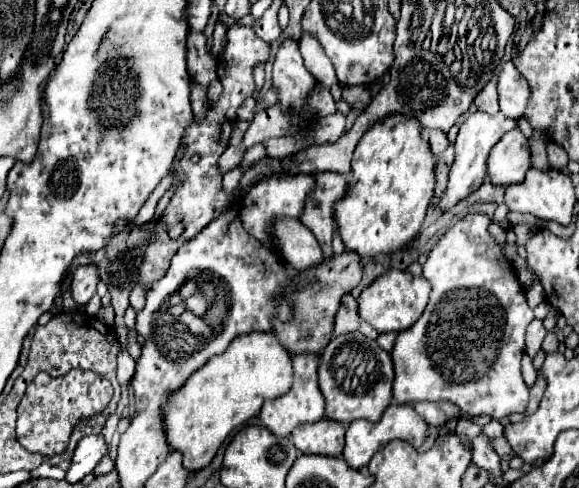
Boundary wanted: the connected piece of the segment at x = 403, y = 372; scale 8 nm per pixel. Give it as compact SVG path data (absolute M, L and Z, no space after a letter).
M467 214L451 230L447 230L441 236L441 240L431 248L431 252L427 256L427 262L423 264L423 278L429 280L431 286L433 286L431 300L429 300L423 316L411 328L397 334L397 340L395 340L395 346L393 346L393 352L391 352L393 364L395 364L395 384L393 384L395 396L393 396L393 400L397 404L415 404L415 402L425 402L425 400L429 400L429 402L449 400L449 402L457 404L461 410L465 410L469 416L483 416L485 414L493 420L501 420L501 418L505 418L513 412L523 412L525 410L529 388L525 386L523 376L521 376L521 358L523 358L523 352L525 352L525 328L529 326L529 322L535 316L533 316L533 310L527 306L525 292L523 292L523 288L517 280L517 274L513 272L511 262L503 256L501 246L491 238L489 224L491 224L491 218L487 214Z

